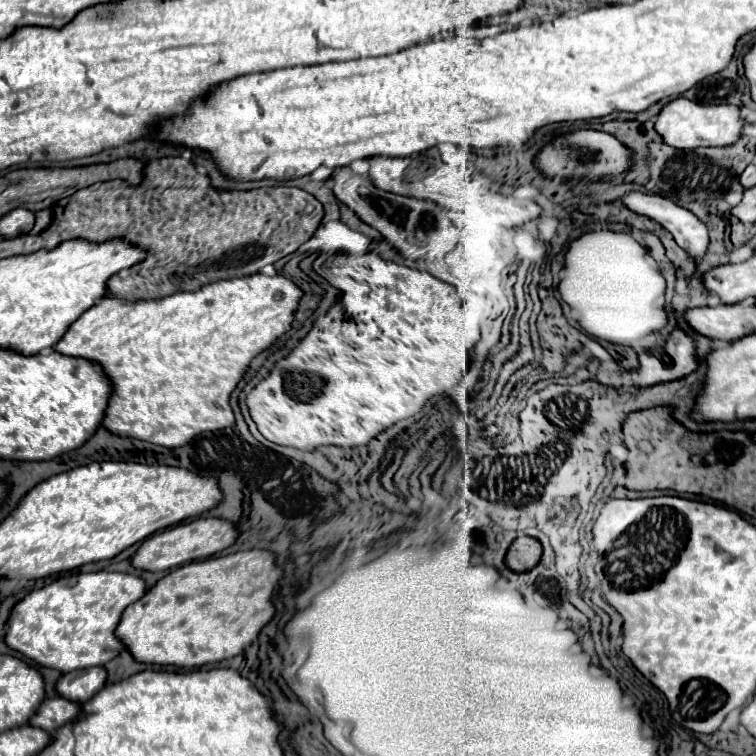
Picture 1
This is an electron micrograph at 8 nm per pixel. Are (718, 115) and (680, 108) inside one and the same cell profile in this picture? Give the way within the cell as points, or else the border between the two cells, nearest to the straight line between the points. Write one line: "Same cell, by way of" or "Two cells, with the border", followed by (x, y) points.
Same cell, by way of (699, 111)

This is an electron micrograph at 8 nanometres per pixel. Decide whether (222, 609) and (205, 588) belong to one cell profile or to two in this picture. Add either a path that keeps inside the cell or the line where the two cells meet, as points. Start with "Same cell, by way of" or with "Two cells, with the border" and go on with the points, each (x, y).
Same cell, by way of (217, 590)

